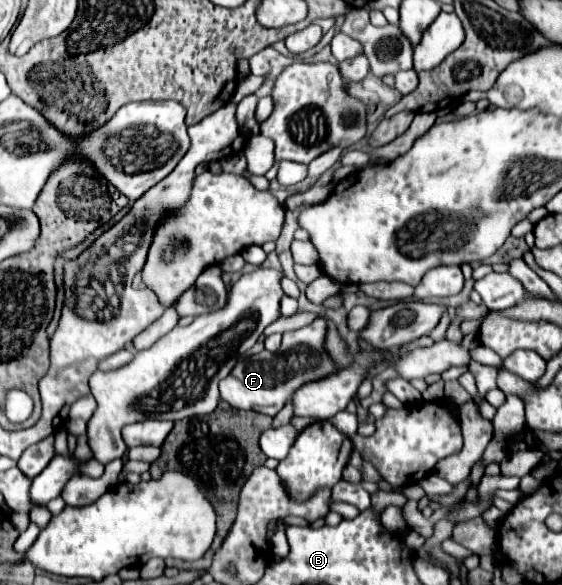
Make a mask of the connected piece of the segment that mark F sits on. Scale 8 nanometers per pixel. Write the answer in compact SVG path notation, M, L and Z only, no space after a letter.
M319 317L307 327L285 331L279 353L261 351L255 357L241 359L233 367L233 371L219 383L221 399L227 401L233 409L259 411L271 417L277 415L299 387L333 373L335 367L323 349L325 329L325 319Z

